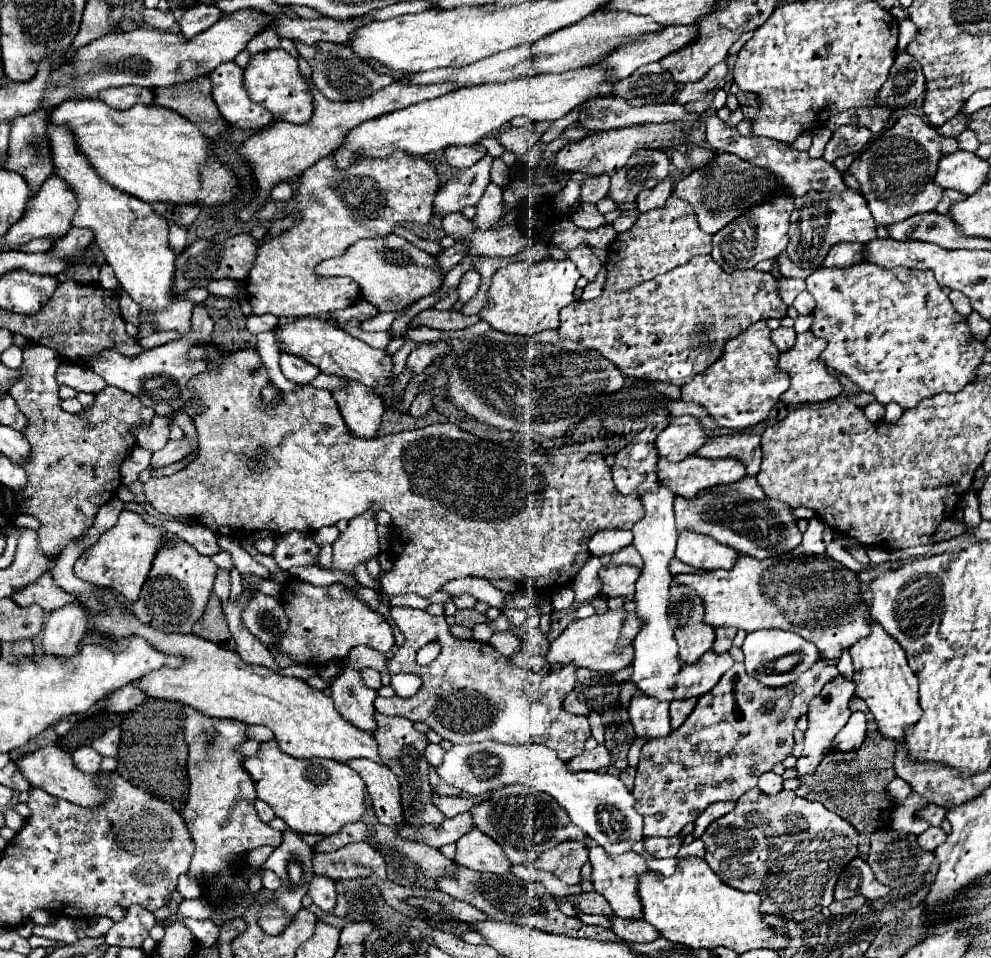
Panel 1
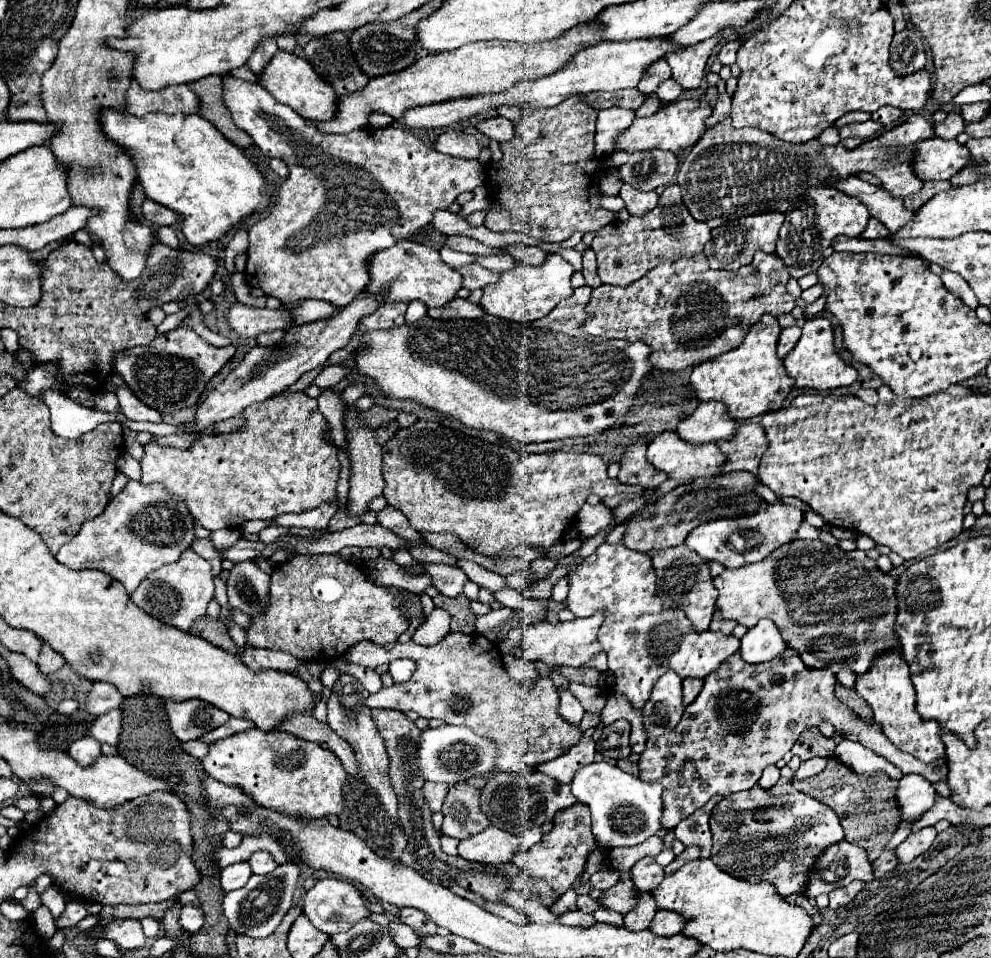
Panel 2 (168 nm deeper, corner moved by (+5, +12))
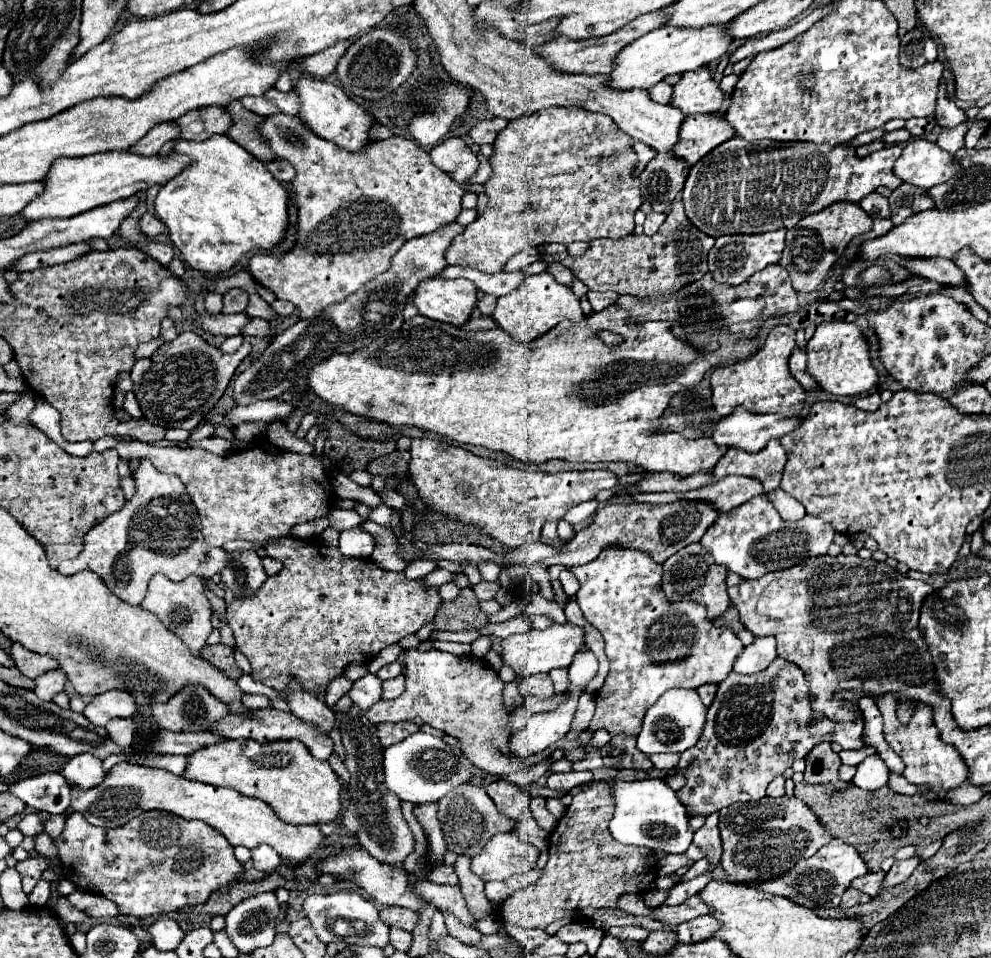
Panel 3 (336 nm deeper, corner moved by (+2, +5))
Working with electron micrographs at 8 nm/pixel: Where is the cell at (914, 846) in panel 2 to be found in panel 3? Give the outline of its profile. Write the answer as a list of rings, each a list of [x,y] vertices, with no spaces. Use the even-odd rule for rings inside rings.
[[[912,856],[908,860],[896,860],[894,866],[886,872],[886,880],[884,880],[884,888],[892,888],[900,882],[904,882],[920,864],[922,860],[918,856]]]

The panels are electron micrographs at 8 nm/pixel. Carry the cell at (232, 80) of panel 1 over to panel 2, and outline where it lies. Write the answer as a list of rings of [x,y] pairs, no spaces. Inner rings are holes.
[[[223,75],[223,83],[225,83],[223,85],[225,87],[225,105],[229,107],[237,127],[253,137],[255,145],[263,151],[265,157],[279,157],[289,165],[289,179],[279,187],[275,207],[271,209],[271,213],[265,219],[261,219],[259,223],[255,223],[249,229],[249,251],[247,251],[247,269],[245,269],[245,275],[247,275],[245,279],[251,287],[263,289],[265,295],[279,297],[285,305],[295,305],[303,299],[321,299],[321,301],[327,301],[327,303],[337,305],[337,307],[349,305],[355,299],[355,295],[359,295],[367,287],[367,283],[369,283],[367,265],[369,265],[369,259],[375,253],[379,253],[387,247],[393,247],[401,239],[411,237],[415,231],[429,225],[437,211],[449,209],[449,205],[457,199],[459,193],[473,191],[475,187],[485,183],[485,167],[477,159],[457,159],[457,157],[451,157],[451,155],[443,155],[443,153],[427,147],[421,139],[417,139],[413,133],[405,131],[403,127],[393,127],[393,125],[381,127],[381,129],[365,127],[365,129],[357,129],[357,131],[351,131],[351,133],[343,133],[343,135],[323,135],[321,131],[315,131],[315,127],[307,125],[307,121],[301,115],[297,115],[291,107],[275,101],[273,95],[267,89],[263,89],[259,83],[239,81],[239,79],[233,79],[231,75]]]

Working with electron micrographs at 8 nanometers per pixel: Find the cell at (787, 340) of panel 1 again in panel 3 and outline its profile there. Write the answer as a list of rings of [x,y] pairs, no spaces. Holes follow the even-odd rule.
[[[794,348],[794,352],[790,354],[790,360],[788,360],[788,366],[790,366],[790,374],[806,388],[806,390],[816,390],[814,386],[814,378],[810,378],[806,374],[806,352],[802,348]]]

